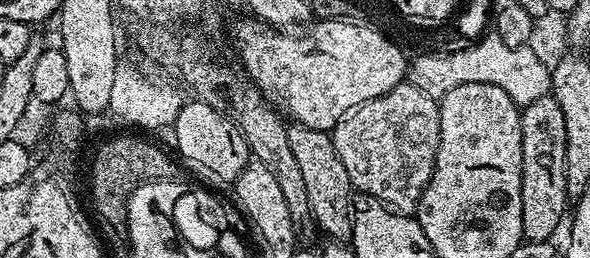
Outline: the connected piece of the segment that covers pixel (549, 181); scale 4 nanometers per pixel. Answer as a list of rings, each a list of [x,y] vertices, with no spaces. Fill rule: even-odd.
[[[552,94],[536,98],[536,102],[525,105],[520,112],[522,118],[522,235],[530,242],[546,242],[550,235],[562,224],[562,215],[567,215],[568,201],[566,199],[566,131],[564,130],[564,113],[560,111],[560,102]]]

